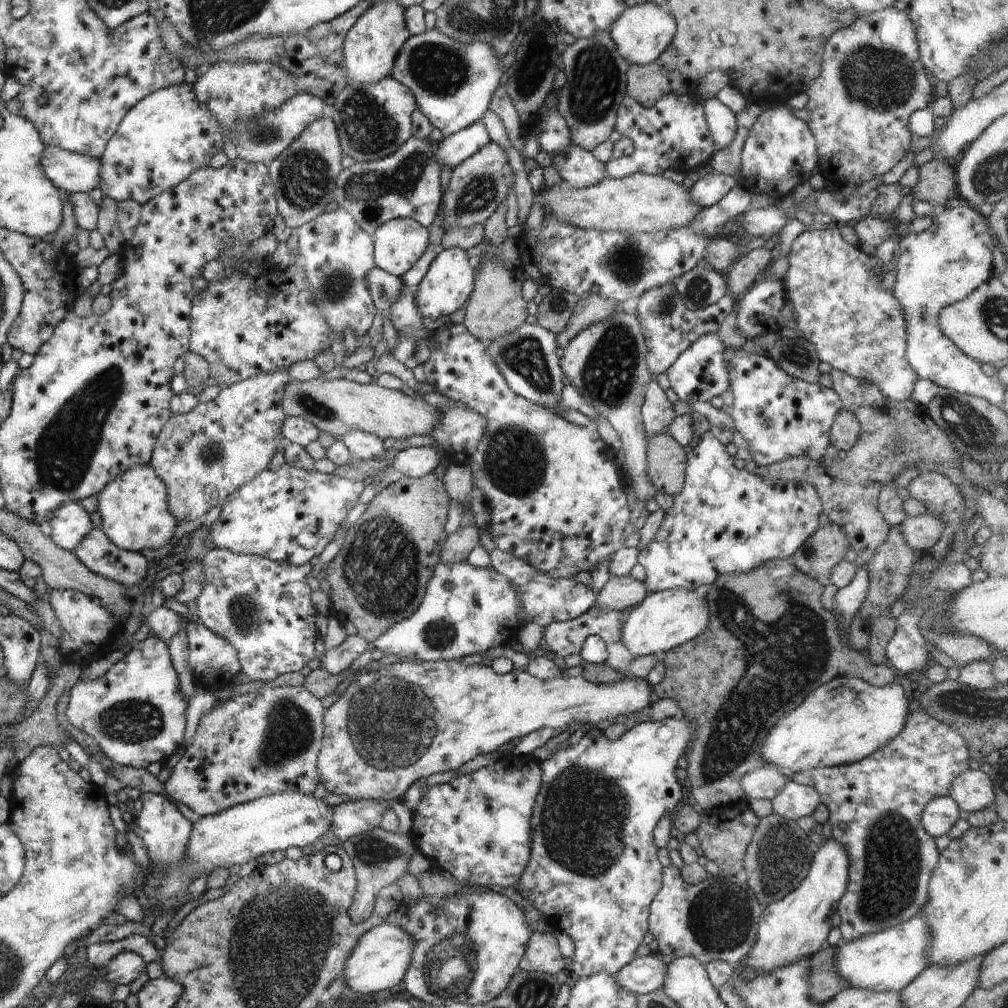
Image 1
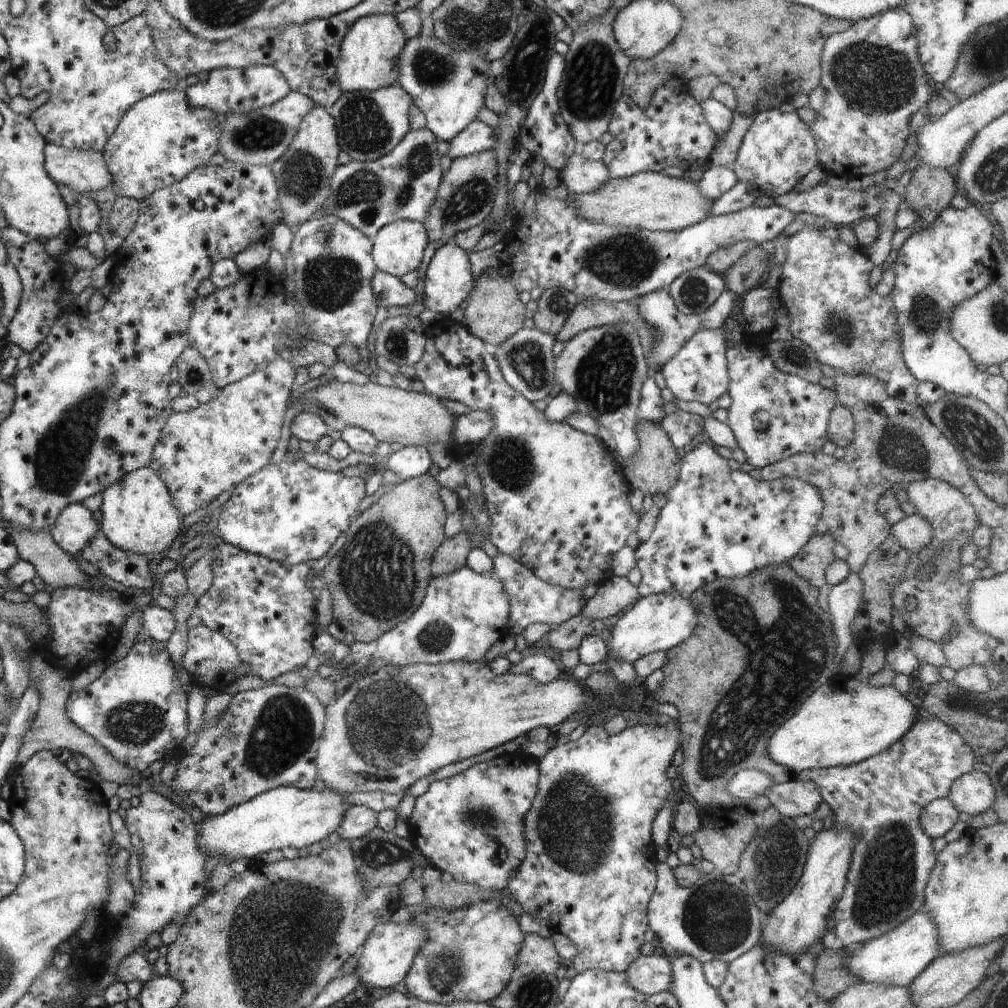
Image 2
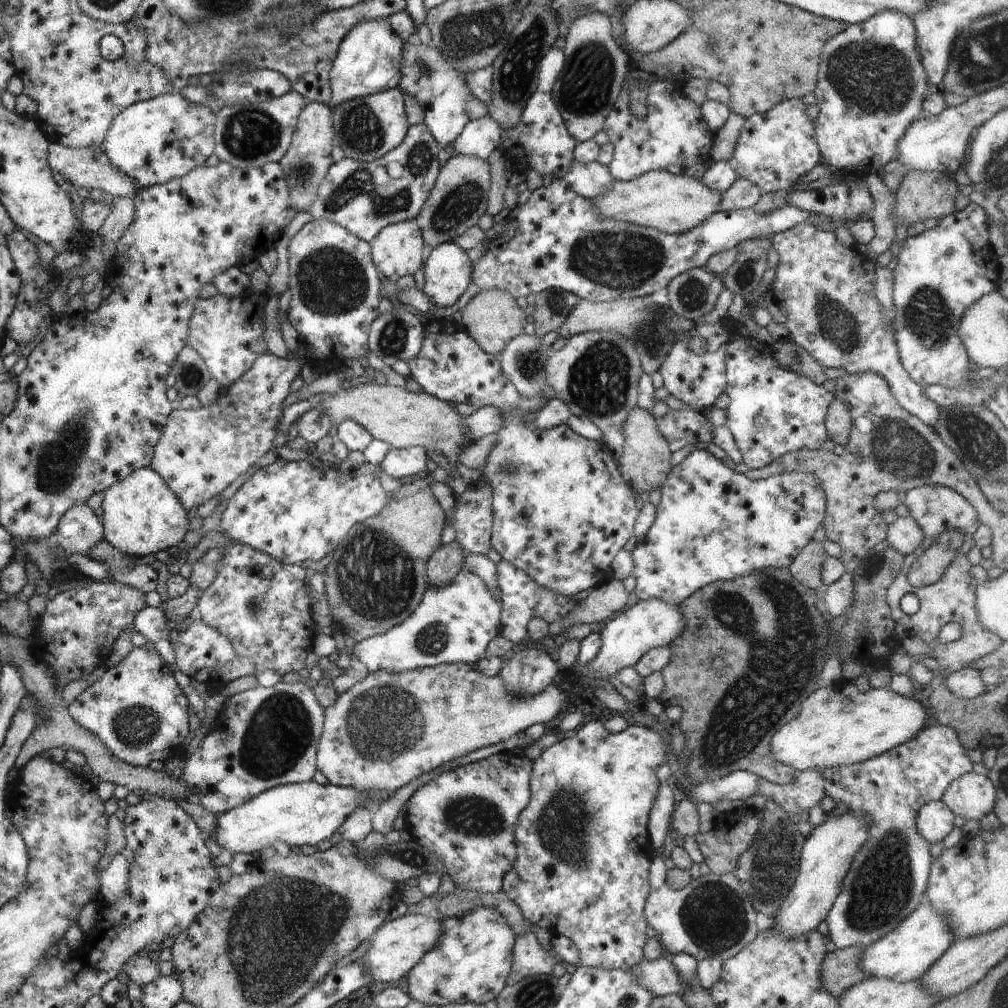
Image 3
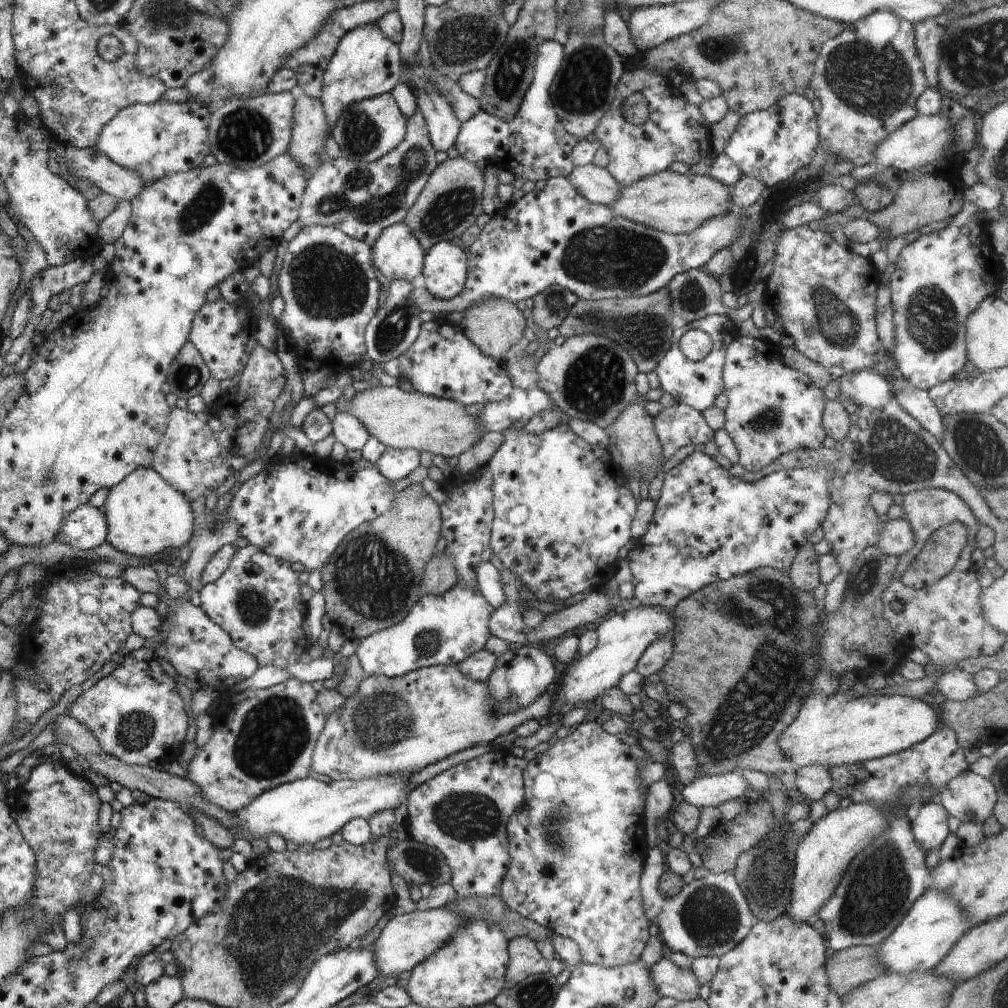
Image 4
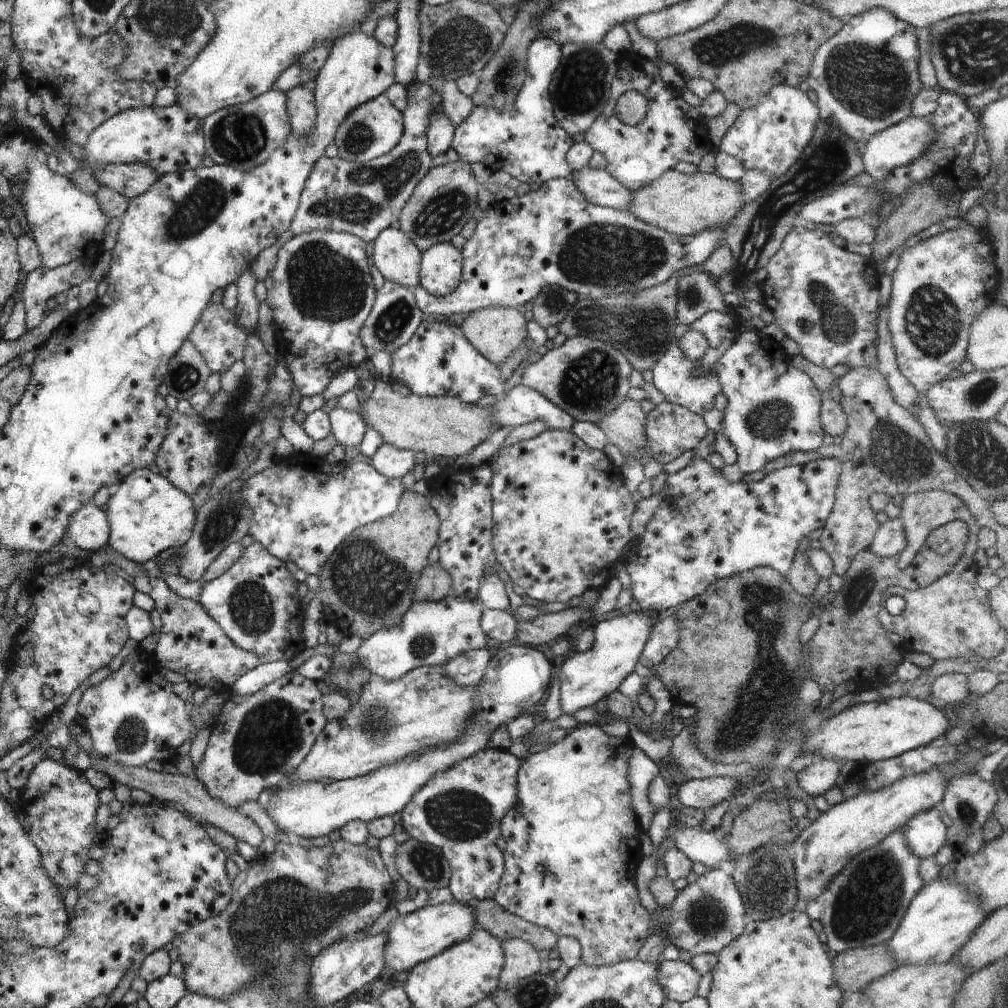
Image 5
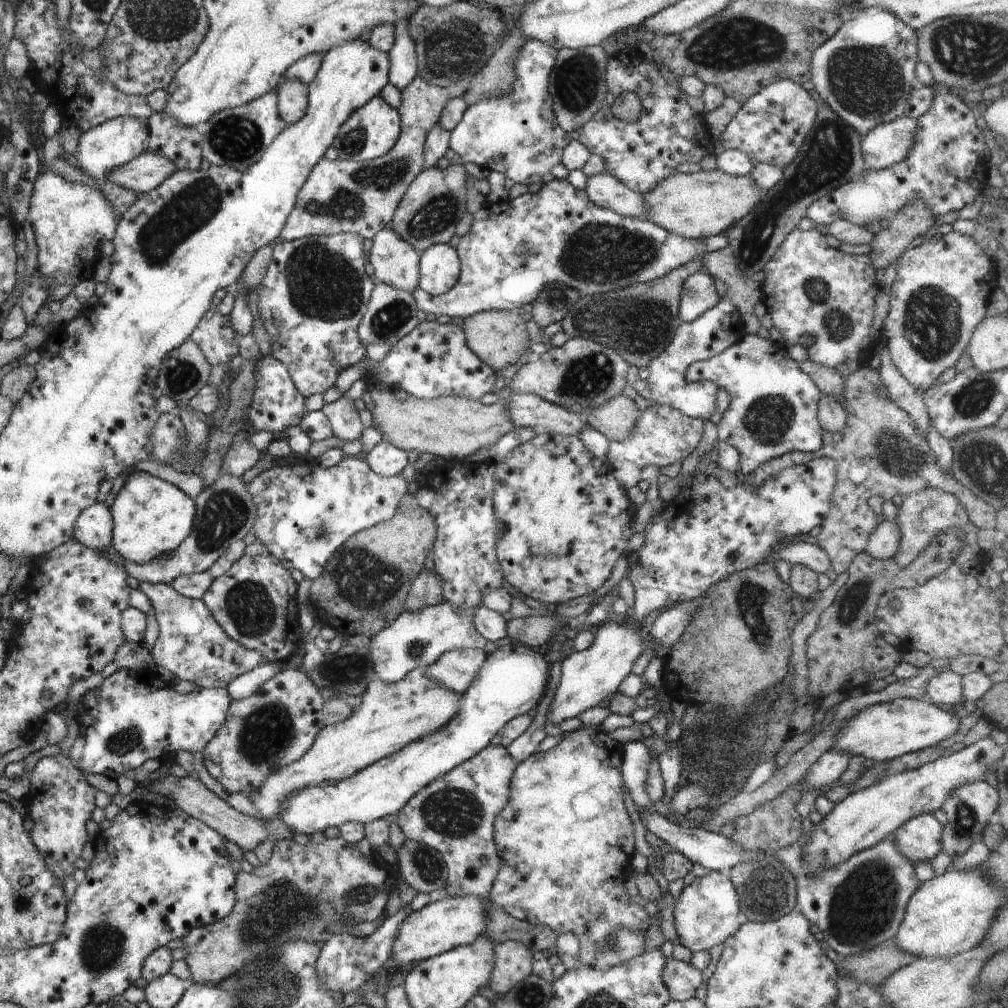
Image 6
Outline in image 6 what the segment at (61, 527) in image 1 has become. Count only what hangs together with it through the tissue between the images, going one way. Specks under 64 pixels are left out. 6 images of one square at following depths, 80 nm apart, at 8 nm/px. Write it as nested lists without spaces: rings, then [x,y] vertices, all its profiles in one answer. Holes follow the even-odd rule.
[[[104,503],[91,504],[80,514],[72,538],[89,549],[106,552],[111,546],[112,531],[111,510]]]

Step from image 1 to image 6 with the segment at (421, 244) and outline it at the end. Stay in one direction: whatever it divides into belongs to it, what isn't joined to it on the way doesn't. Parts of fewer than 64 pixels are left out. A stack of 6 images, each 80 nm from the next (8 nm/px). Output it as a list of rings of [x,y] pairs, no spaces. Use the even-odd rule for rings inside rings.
[[[391,226],[379,230],[368,249],[374,276],[380,282],[410,292],[419,286],[419,254]]]

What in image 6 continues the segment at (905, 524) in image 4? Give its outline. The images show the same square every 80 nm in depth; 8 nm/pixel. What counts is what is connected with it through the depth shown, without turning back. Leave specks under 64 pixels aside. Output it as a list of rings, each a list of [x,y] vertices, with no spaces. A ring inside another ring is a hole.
[[[884,521],[877,524],[870,535],[865,551],[880,560],[894,558],[901,541],[899,526],[894,521]]]

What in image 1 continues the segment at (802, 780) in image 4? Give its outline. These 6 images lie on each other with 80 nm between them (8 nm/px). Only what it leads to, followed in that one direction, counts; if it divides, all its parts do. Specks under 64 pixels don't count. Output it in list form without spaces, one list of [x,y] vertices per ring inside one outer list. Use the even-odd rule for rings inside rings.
[[[791,779],[772,798],[773,812],[776,812],[781,818],[794,821],[812,815],[820,804],[820,794],[818,794],[816,788],[796,783]]]

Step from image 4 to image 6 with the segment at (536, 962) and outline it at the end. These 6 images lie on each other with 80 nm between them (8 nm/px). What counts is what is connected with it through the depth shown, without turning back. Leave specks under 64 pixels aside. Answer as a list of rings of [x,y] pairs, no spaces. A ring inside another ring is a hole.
[[[516,941],[498,942],[494,947],[495,965],[488,986],[499,995],[533,974],[533,952]]]

